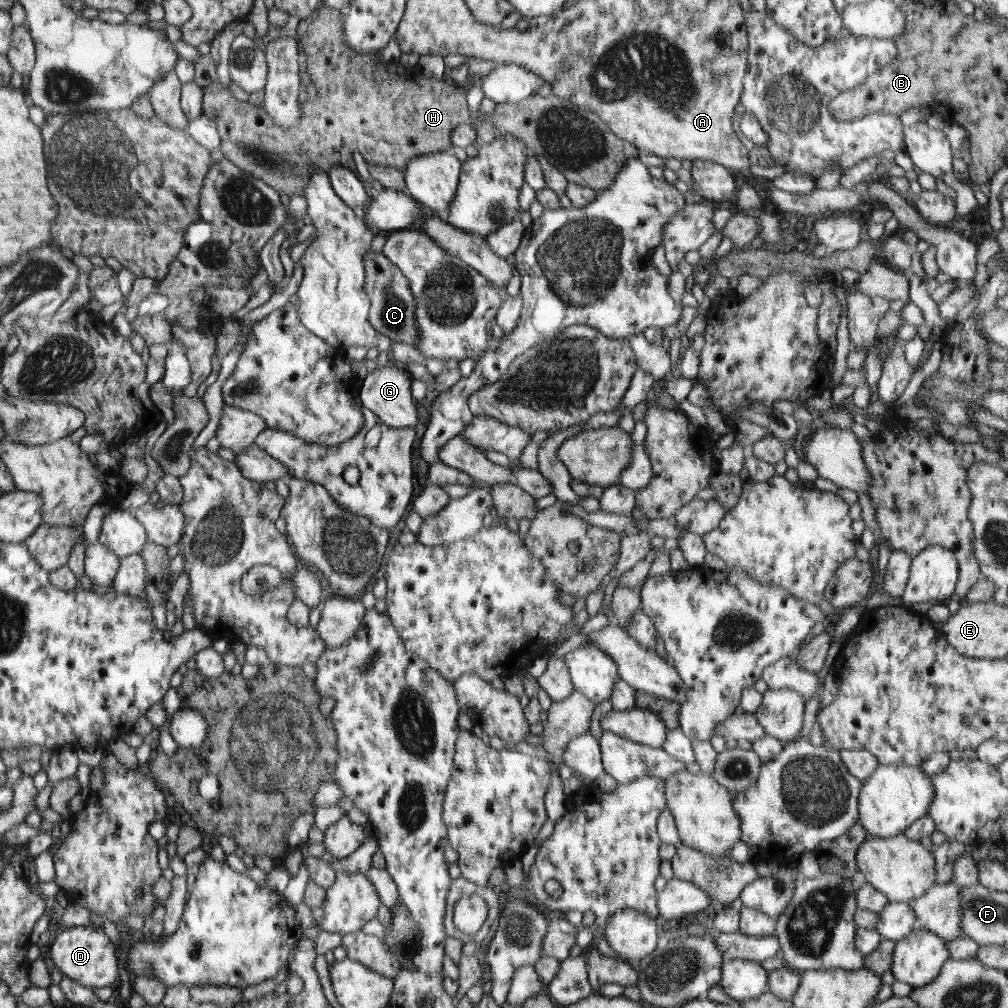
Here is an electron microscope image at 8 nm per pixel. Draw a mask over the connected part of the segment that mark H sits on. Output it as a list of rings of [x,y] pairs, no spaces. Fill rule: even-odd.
[[[322,4],[322,6],[320,6],[315,13],[312,13],[310,17],[299,21],[297,33],[299,41],[302,43],[303,52],[305,52],[307,56],[307,72],[308,75],[310,75],[313,84],[320,91],[320,97],[314,96],[314,98],[309,99],[307,102],[300,102],[300,107],[303,108],[303,119],[300,124],[293,126],[294,128],[292,128],[292,130],[280,128],[281,126],[278,126],[274,122],[274,119],[270,118],[270,116],[264,112],[263,105],[258,108],[258,106],[253,106],[250,102],[240,102],[240,100],[232,98],[232,94],[230,94],[231,90],[224,90],[224,87],[220,86],[218,81],[202,89],[204,93],[202,104],[203,114],[215,121],[221,140],[220,148],[225,158],[230,162],[235,163],[240,170],[247,171],[248,174],[252,174],[255,175],[256,178],[263,179],[264,182],[270,184],[272,187],[275,187],[276,190],[284,192],[284,194],[287,194],[289,197],[294,196],[295,194],[299,194],[300,196],[305,194],[305,189],[311,181],[313,168],[315,168],[315,166],[319,166],[319,168],[324,169],[326,173],[328,173],[329,170],[332,170],[333,166],[337,165],[354,167],[356,154],[361,154],[364,157],[365,162],[368,164],[373,163],[405,171],[412,158],[446,151],[446,148],[450,148],[450,146],[452,146],[451,135],[454,133],[456,127],[460,124],[469,125],[471,123],[470,110],[468,110],[468,106],[466,106],[466,94],[464,94],[464,123],[462,123],[462,118],[460,118],[460,112],[462,112],[463,92],[460,92],[458,85],[455,85],[454,83],[447,84],[443,80],[426,78],[426,76],[422,75],[422,68],[418,63],[416,63],[415,66],[407,66],[400,63],[399,59],[382,61],[381,51],[366,54],[357,53],[343,40],[343,17],[343,11],[332,9],[328,5]]]

